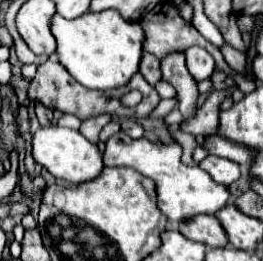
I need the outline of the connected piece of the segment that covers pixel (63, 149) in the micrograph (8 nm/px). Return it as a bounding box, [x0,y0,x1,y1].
[32,125,104,185]

